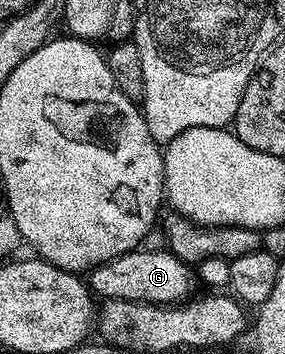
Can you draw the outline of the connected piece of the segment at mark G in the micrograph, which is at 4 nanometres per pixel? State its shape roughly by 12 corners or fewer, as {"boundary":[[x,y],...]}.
{"boundary":[[133,251],[87,274],[97,298],[183,302],[194,285],[170,251]]}

